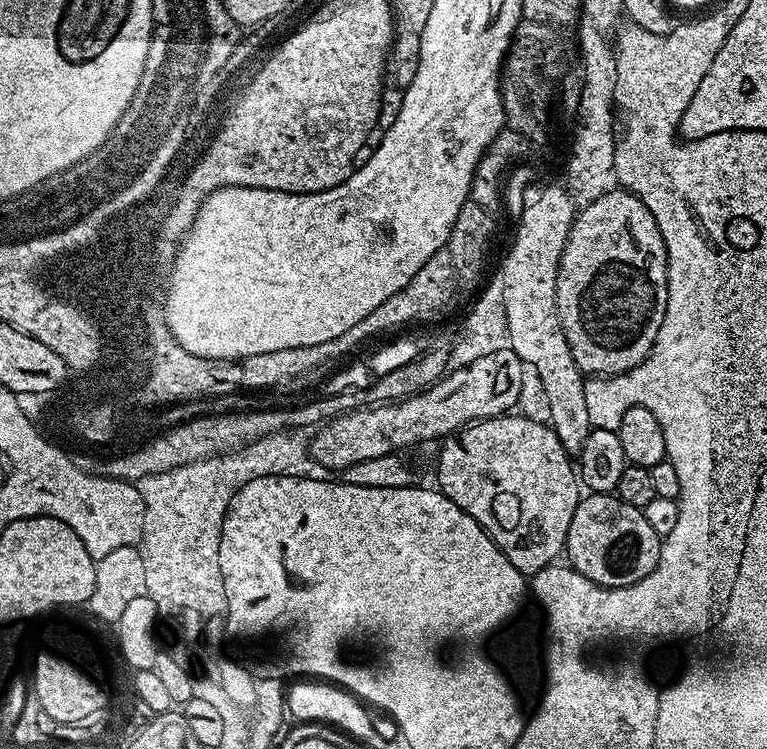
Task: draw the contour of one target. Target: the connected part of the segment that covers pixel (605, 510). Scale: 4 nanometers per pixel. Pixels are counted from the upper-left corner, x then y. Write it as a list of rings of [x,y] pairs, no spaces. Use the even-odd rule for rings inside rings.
[[[588,494],[574,510],[574,518],[570,518],[566,545],[567,563],[587,580],[593,580],[605,588],[627,588],[629,584],[638,584],[652,575],[656,563],[660,561],[661,543],[662,538],[654,534],[654,529],[651,528],[650,522],[646,522],[641,509],[622,503],[615,494]]]

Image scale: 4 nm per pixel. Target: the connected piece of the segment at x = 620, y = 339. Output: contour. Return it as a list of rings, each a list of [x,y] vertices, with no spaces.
[[[615,190],[602,194],[593,204],[586,205],[576,214],[572,229],[568,232],[568,240],[564,243],[560,265],[556,271],[556,305],[558,318],[562,322],[562,330],[566,334],[566,342],[570,346],[570,354],[574,354],[574,362],[580,371],[593,376],[621,376],[624,372],[634,370],[650,354],[654,342],[658,338],[658,330],[662,330],[662,318],[666,314],[666,298],[668,297],[668,255],[662,234],[658,230],[658,222],[654,222],[654,214],[643,202],[627,190]]]

